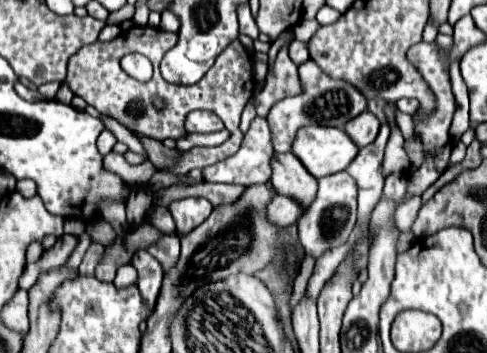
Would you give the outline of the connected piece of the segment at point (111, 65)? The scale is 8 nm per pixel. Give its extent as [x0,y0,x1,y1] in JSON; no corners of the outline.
[66,26,254,169]

